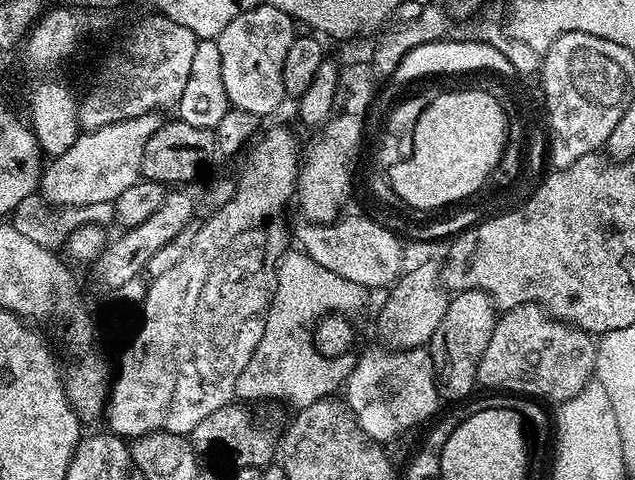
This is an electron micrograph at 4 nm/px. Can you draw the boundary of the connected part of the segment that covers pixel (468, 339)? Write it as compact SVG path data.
M467 289L449 300L446 315L430 342L441 398L448 400L449 397L456 401L452 403L460 403L472 388L477 388L478 363L482 359L482 351L486 351L486 343L490 343L490 335L494 335L497 320L498 306L492 302L489 293Z

